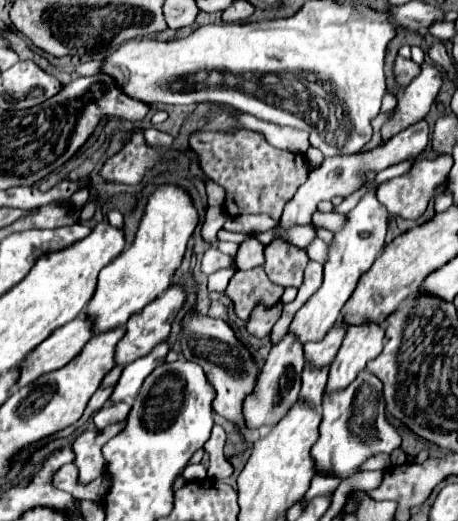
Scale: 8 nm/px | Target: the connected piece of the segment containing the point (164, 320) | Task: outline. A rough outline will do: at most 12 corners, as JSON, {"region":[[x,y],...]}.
{"region":[[171,285],[127,321],[115,361],[129,365],[169,337],[185,303]]}

